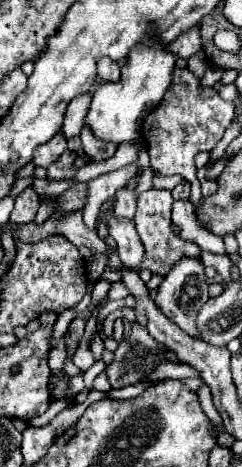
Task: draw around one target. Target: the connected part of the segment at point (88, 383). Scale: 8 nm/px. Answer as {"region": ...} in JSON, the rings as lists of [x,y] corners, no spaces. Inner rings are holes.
{"region":[[[99,360],[99,362],[95,362],[95,364],[83,374],[83,378],[85,378],[85,388],[87,388],[87,390],[93,388],[93,380],[95,380],[95,376],[97,376],[103,368],[105,368],[105,364],[103,364],[103,360]]]}

